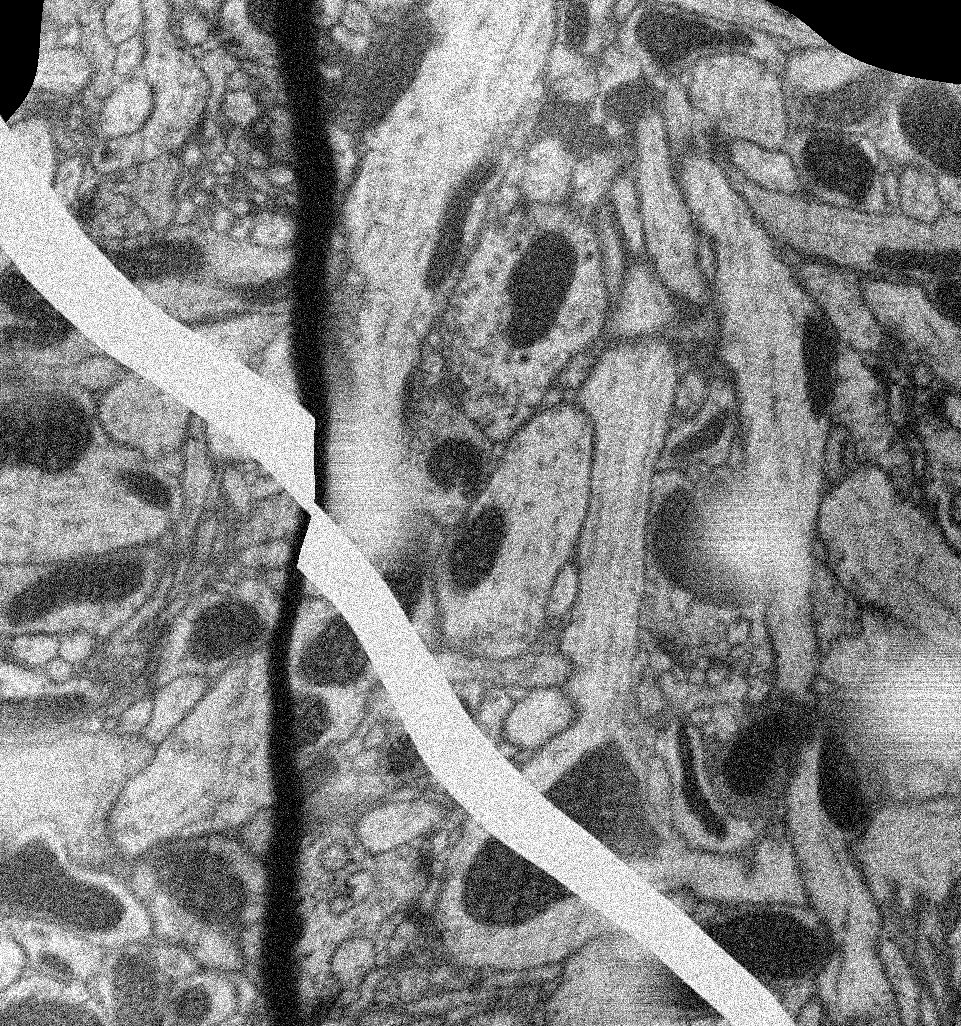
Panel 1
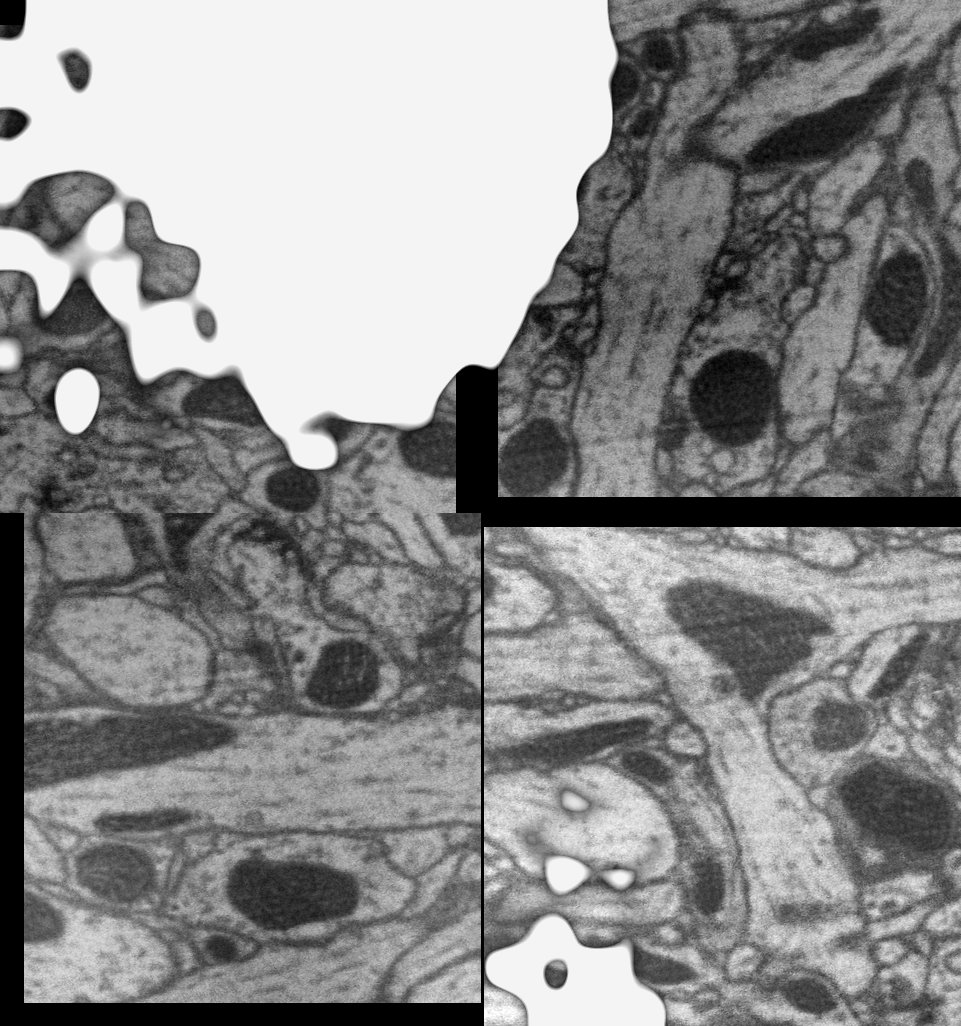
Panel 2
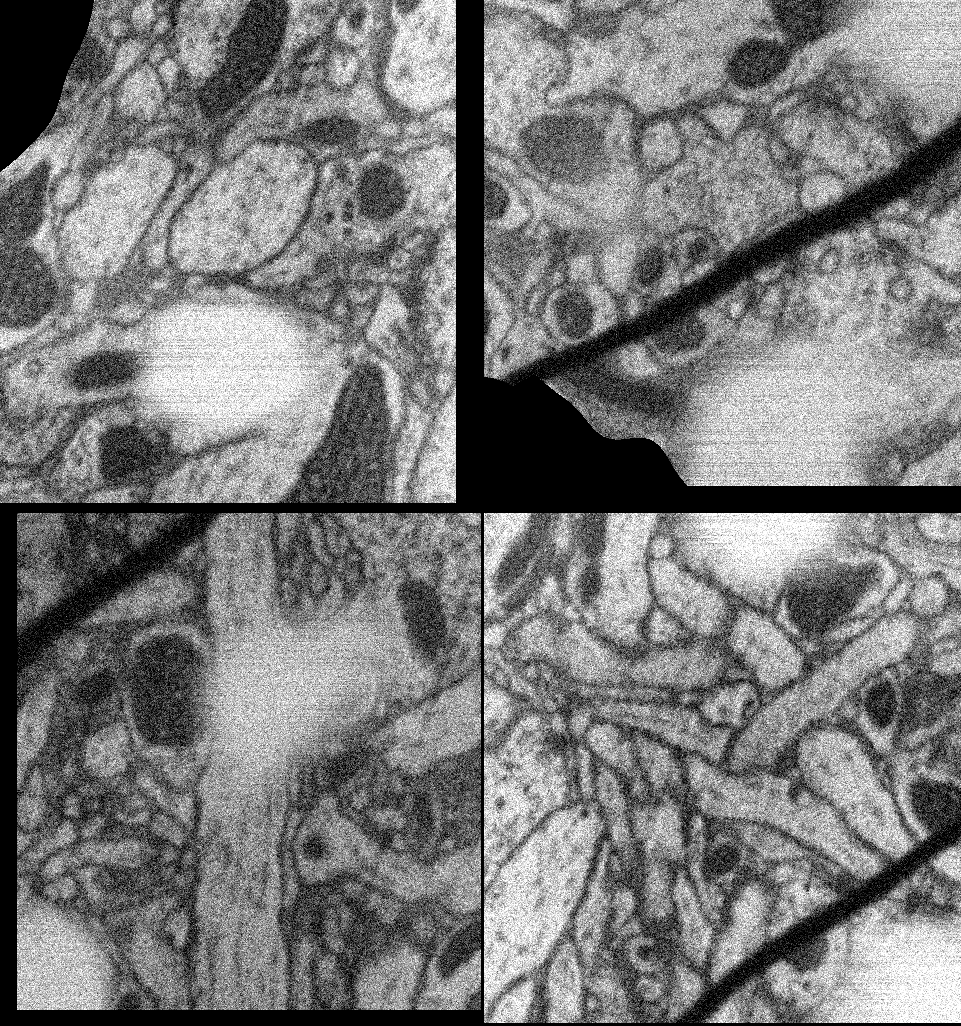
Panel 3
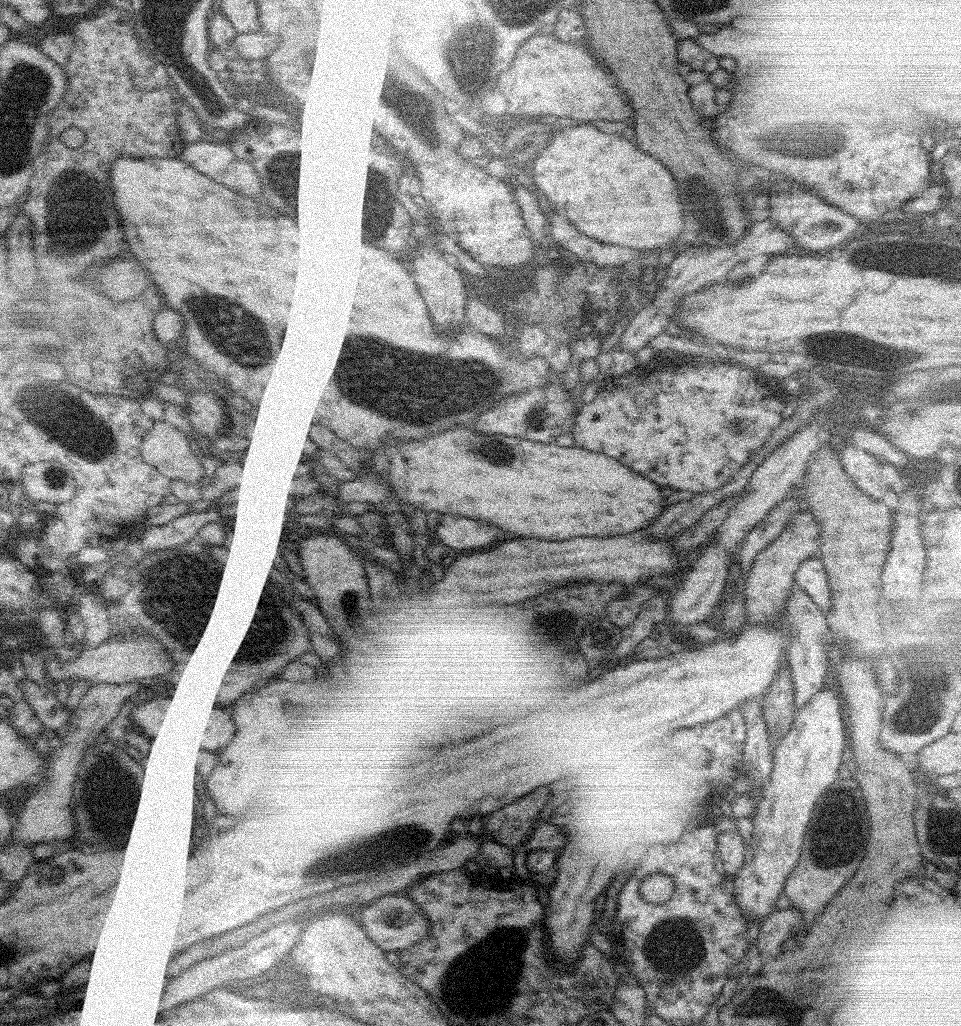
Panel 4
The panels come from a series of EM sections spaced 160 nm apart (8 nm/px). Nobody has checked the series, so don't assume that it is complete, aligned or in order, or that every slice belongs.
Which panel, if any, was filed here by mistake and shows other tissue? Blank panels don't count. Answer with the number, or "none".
none

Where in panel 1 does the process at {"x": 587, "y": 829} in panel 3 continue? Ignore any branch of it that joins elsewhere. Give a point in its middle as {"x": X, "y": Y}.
{"x": 492, "y": 580}

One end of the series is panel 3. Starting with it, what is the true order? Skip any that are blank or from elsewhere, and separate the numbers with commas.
3, 4, 1, 2

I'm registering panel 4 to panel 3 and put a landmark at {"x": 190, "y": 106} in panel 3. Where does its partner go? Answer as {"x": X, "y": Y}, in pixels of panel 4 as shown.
{"x": 692, "y": 109}

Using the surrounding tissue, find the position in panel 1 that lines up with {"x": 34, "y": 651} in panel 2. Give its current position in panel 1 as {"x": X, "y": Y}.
{"x": 234, "y": 494}

